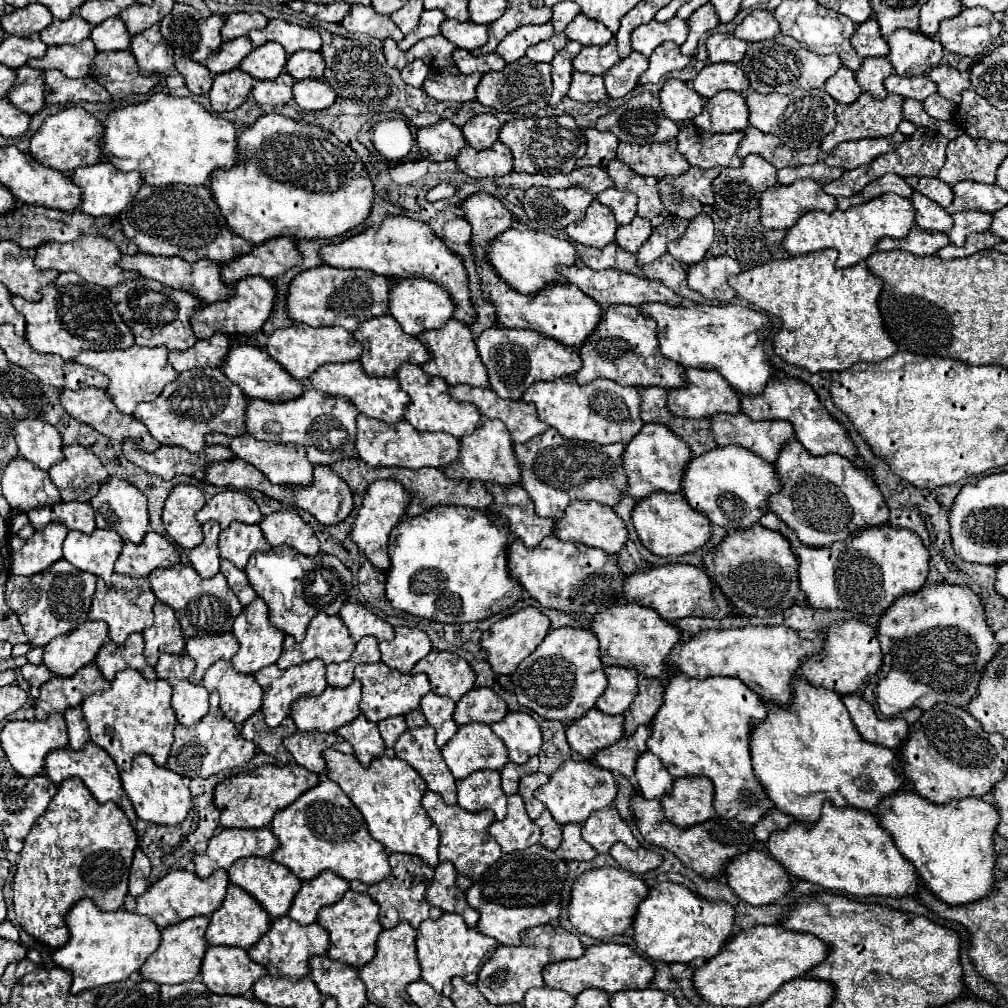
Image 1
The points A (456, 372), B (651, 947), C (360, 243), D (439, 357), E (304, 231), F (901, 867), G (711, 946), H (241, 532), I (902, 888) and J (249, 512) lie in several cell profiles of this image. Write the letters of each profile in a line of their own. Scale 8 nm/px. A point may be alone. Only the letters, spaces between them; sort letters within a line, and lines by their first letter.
A D
B G
C
E
F I
H
J

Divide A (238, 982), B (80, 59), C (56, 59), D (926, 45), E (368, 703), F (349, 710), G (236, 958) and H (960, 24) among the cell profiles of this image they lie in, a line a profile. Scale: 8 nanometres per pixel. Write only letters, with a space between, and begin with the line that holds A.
A G
B C
D
E
F
H

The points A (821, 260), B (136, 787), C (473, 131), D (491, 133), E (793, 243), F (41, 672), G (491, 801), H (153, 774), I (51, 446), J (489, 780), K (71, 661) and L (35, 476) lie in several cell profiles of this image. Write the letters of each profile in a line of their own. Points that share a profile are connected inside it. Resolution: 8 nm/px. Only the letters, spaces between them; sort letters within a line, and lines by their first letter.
A
B H
C D
E
F
G J
I
K
L

